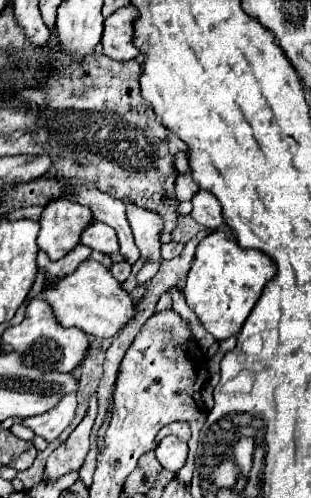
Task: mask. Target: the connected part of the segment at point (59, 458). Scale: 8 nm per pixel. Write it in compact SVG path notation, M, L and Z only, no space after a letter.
M92 394L84 420L76 426L76 430L68 436L68 440L48 456L44 474L48 476L50 482L58 480L60 476L72 470L80 470L84 456L88 454L88 438L90 438L92 424L96 420L96 410L98 410L98 402L96 402L96 394Z

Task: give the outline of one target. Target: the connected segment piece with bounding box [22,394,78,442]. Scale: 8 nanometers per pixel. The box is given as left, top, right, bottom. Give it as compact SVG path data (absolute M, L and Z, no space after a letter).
M70 394L70 396L64 396L60 400L60 404L56 408L52 408L50 412L42 414L42 416L34 416L34 418L26 418L22 422L22 426L34 430L34 434L42 436L46 442L52 442L56 440L64 428L72 422L74 418L74 412L76 412L76 394Z

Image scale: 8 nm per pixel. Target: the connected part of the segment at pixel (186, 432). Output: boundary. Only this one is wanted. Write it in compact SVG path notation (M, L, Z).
M174 422L174 424L166 426L166 428L158 434L158 438L156 438L156 440L166 438L168 434L174 434L174 436L178 436L180 440L188 442L188 440L190 440L190 426L188 426L188 422Z

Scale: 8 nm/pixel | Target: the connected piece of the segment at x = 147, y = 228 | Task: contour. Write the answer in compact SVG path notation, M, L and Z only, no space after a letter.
M126 204L126 218L140 250L140 258L146 262L160 262L160 234L164 224L158 212L136 204Z

